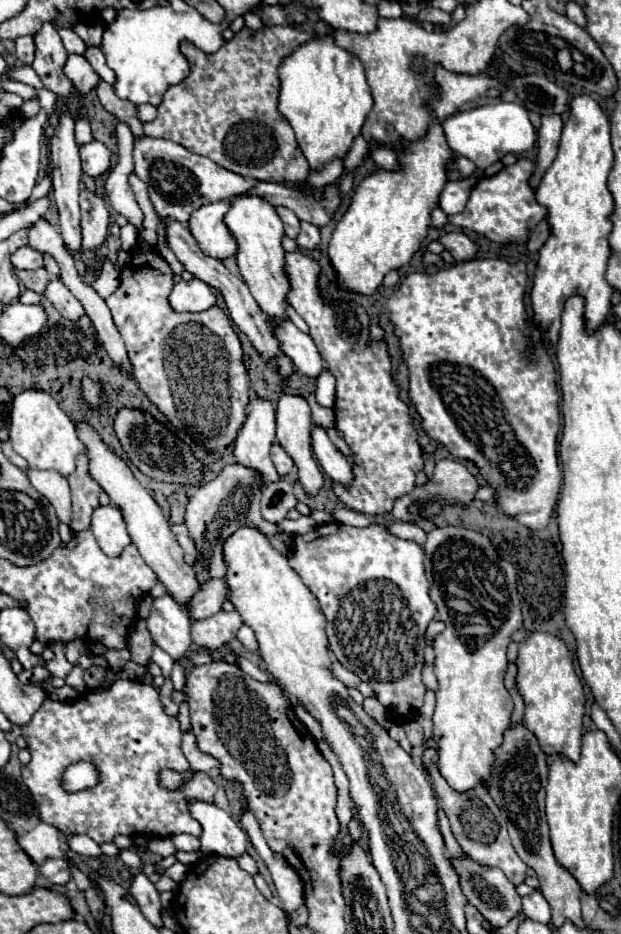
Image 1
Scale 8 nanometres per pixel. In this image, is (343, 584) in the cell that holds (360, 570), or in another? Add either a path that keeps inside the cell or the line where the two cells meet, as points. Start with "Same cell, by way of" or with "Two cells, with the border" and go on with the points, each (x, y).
Same cell, by way of (353, 579)

